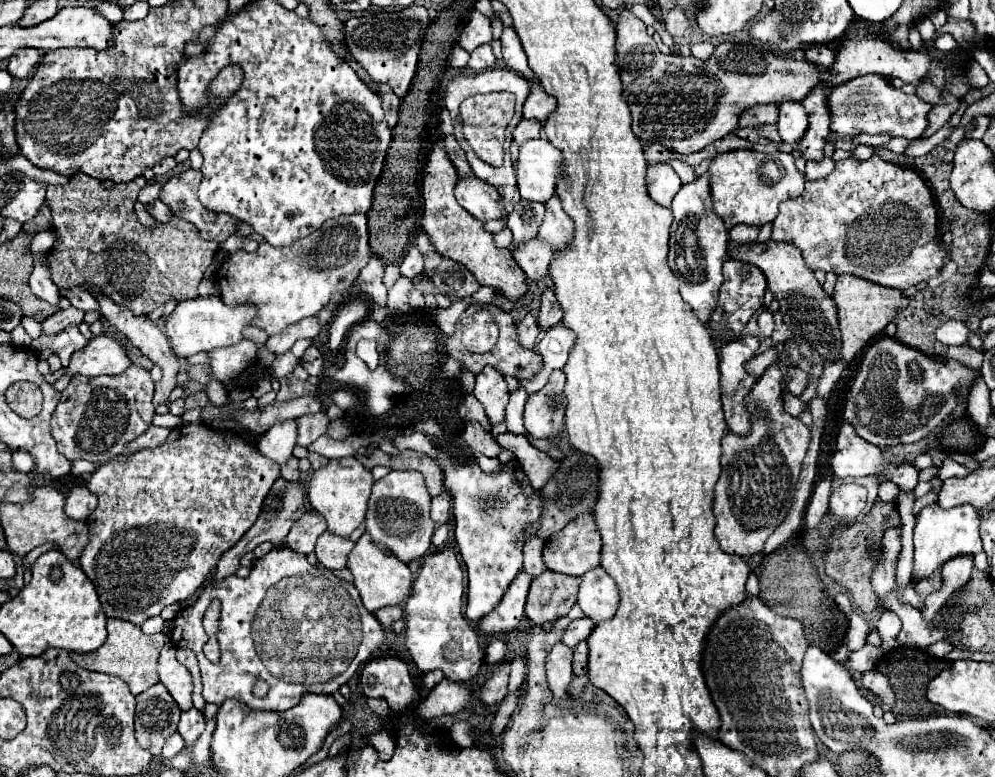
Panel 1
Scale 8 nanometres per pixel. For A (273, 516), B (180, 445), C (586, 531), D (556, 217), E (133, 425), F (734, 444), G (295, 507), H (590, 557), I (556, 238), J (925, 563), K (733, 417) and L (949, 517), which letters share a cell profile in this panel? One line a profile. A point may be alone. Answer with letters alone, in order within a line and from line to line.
A G
B
C H
D I
E
F
J L
K

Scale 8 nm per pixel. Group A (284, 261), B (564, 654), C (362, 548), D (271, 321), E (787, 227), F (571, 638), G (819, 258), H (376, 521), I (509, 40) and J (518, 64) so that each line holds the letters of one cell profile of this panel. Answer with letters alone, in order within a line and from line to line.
A D
B
C
E G
F
H
I J

